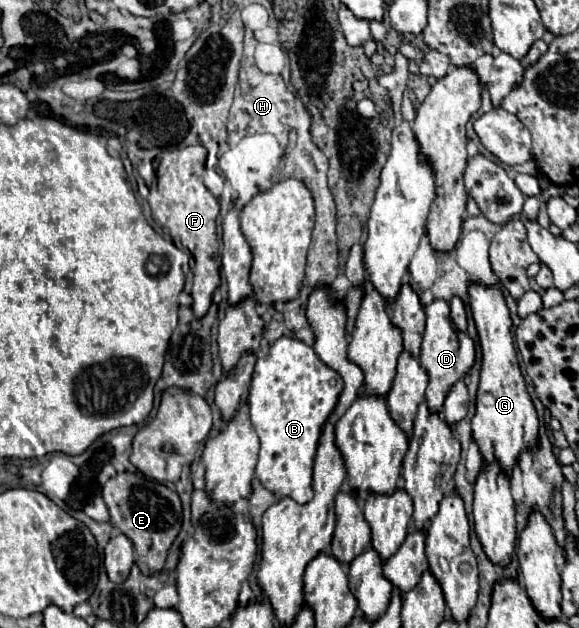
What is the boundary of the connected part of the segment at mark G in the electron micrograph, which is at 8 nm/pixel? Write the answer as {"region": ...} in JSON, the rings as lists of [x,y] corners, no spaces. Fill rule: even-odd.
{"region":[[[471,282],[469,306],[473,306],[471,314],[477,326],[481,354],[483,354],[477,404],[475,404],[477,408],[475,408],[475,416],[471,418],[473,438],[477,440],[485,460],[503,460],[503,464],[507,464],[507,472],[511,472],[521,450],[533,448],[537,444],[539,418],[519,368],[519,360],[511,336],[511,316],[501,288]]]}

